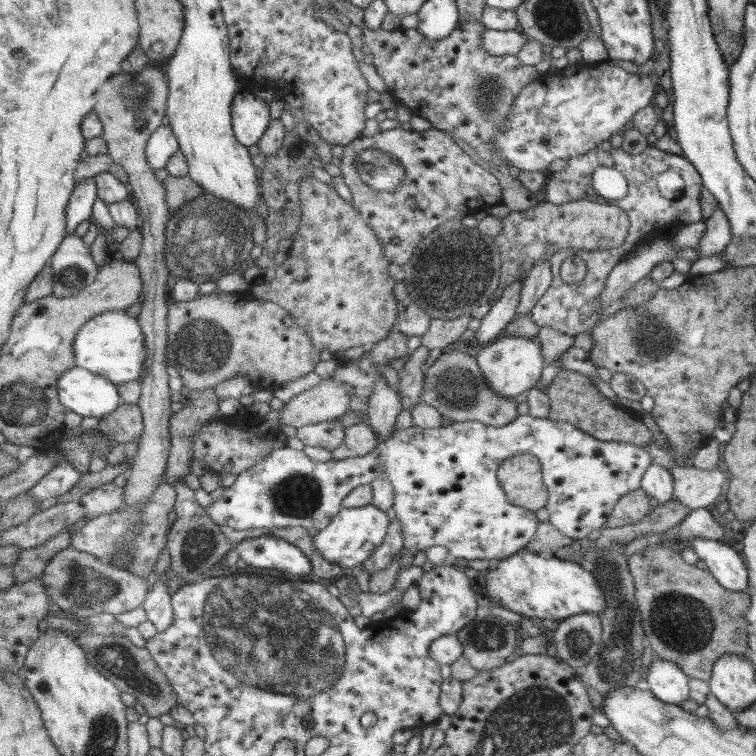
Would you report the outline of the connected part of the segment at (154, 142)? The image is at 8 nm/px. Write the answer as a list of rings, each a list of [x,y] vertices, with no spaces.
[[[160,125],[147,140],[145,146],[146,162],[154,171],[165,168],[170,157],[179,151],[179,144],[174,131]]]

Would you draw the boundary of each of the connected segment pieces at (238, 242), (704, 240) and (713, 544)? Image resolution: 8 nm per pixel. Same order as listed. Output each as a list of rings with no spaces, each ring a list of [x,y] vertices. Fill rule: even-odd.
[[[207,190],[190,204],[187,202],[179,210],[170,211],[165,242],[165,261],[170,280],[187,278],[200,285],[203,282],[216,282],[222,275],[234,273],[237,270],[242,274],[248,268],[246,263],[250,250],[255,245],[251,235],[255,220],[256,218],[250,215],[250,212],[242,210],[237,204],[208,194]]]
[[[718,207],[704,222],[705,228],[702,230],[697,246],[699,256],[712,256],[718,252],[723,252],[733,237],[729,220],[724,211]]]
[[[692,536],[692,539],[687,544],[695,550],[700,560],[706,562],[708,570],[714,575],[714,578],[722,588],[740,593],[748,589],[748,567],[745,565],[745,560],[740,554],[735,541],[720,542],[718,540],[706,540],[699,536]]]

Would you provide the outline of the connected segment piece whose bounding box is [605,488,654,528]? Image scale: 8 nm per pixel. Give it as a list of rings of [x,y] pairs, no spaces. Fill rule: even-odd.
[[[632,490],[617,500],[605,526],[612,528],[634,524],[651,511],[653,504],[644,490]]]

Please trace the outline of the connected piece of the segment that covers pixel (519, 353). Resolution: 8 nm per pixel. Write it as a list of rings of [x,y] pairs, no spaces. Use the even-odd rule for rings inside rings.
[[[506,337],[482,346],[475,355],[478,367],[482,369],[486,383],[492,391],[506,398],[519,398],[522,393],[535,388],[541,380],[546,366],[537,338]]]

